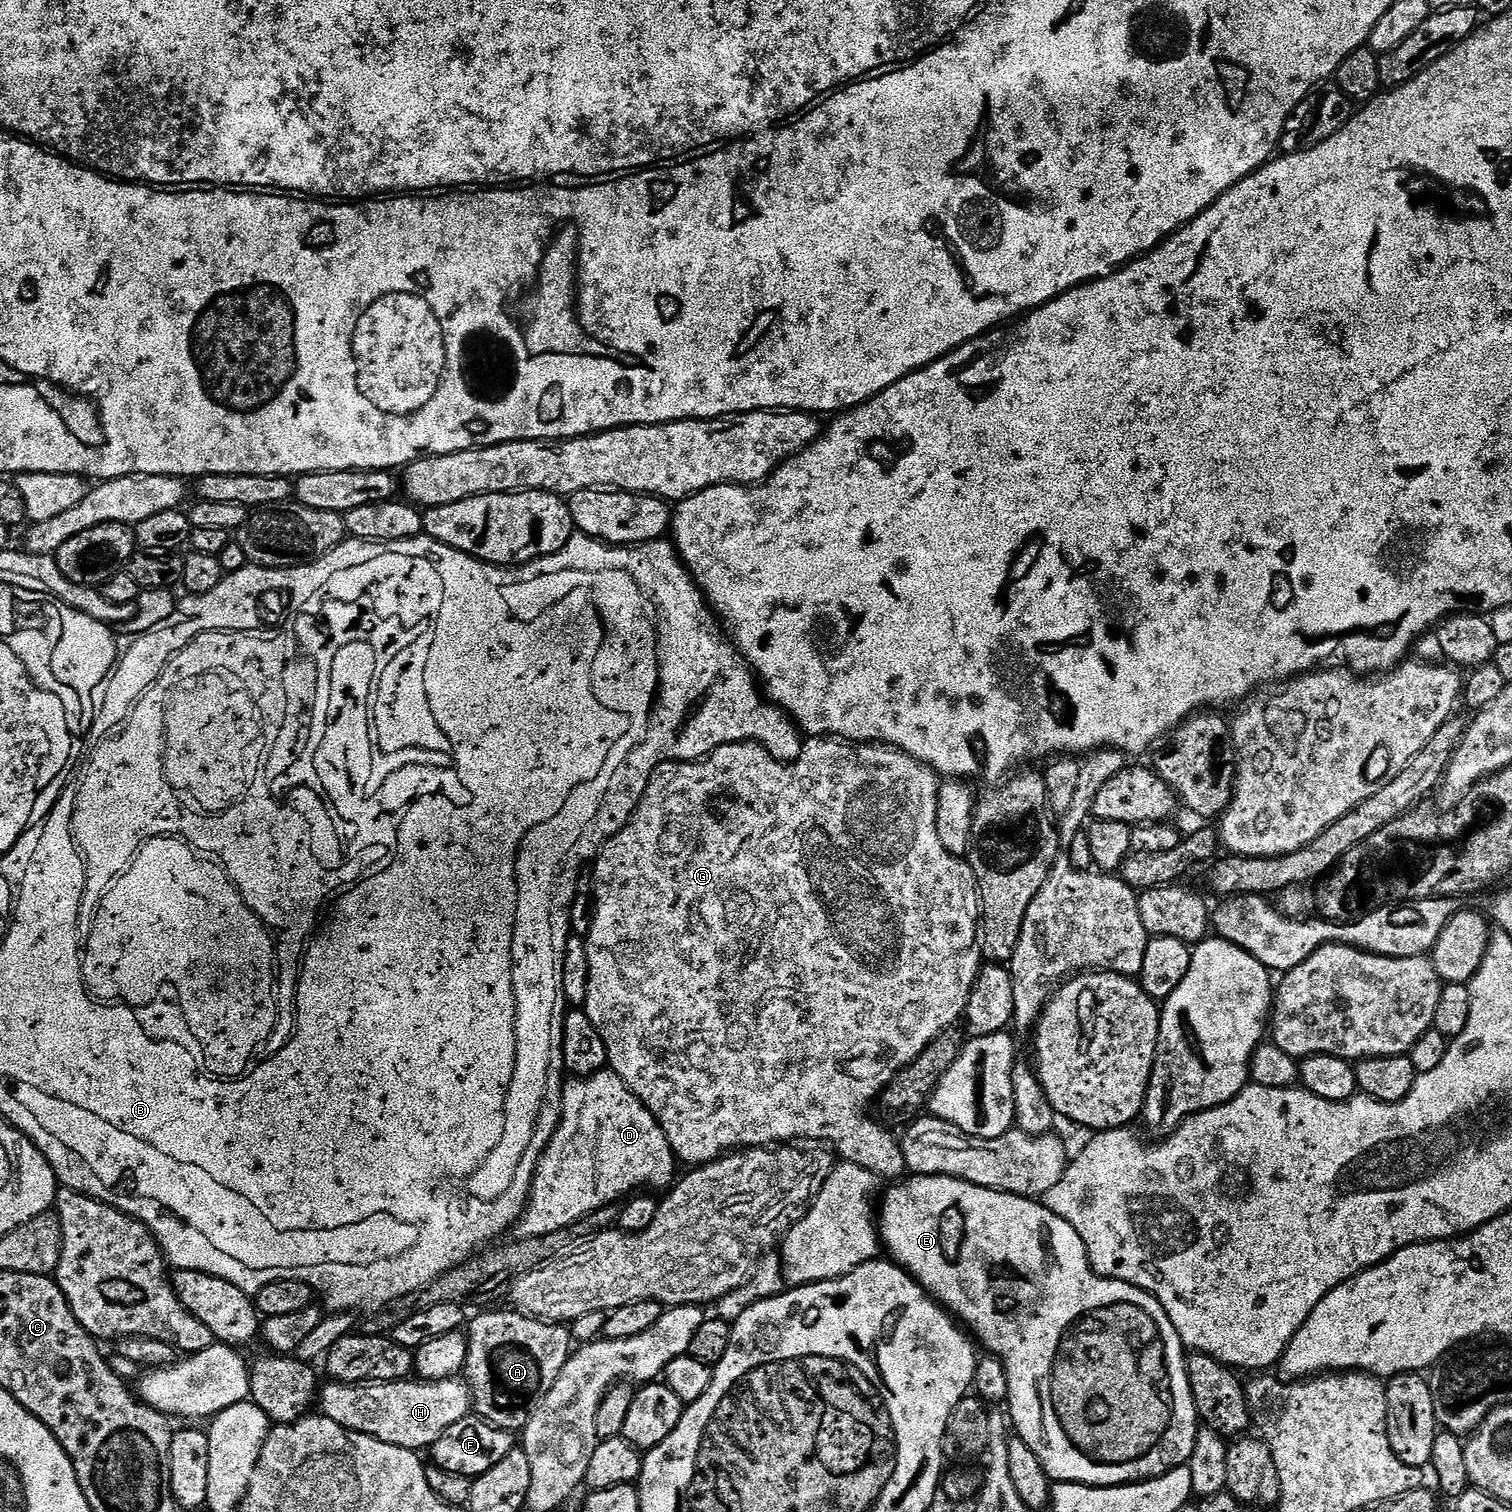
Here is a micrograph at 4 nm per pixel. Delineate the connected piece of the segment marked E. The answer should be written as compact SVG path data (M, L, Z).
M912 1174L889 1188L892 1189L885 1194L884 1205L878 1208L878 1231L887 1255L901 1268L906 1268L933 1300L943 1305L981 1345L984 1343L988 1347L985 1349L989 1353L1000 1357L1006 1366L1006 1378L1010 1378L1006 1412L1011 1427L1015 1435L1020 1436L1022 1442L1034 1450L1034 1454L1038 1454L1038 1462L1042 1462L1046 1474L1053 1481L1090 1484L1093 1488L1115 1488L1122 1484L1151 1480L1172 1468L1187 1465L1188 1459L1194 1454L1194 1442L1202 1421L1196 1414L1194 1394L1190 1390L1188 1356L1184 1343L1178 1330L1174 1330L1174 1322L1170 1322L1166 1310L1162 1310L1156 1297L1125 1280L1108 1280L1105 1276L1096 1275L1088 1261L1086 1246L1082 1246L1082 1238L1078 1238L1078 1230L1074 1230L1070 1222L1054 1214L1039 1199L1015 1196L986 1186L974 1186L974 1182L966 1182L957 1176Z

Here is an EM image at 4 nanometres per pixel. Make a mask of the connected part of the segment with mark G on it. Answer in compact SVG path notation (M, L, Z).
M814 736L814 737L811 737L811 738L808 738L808 739L805 739L805 740L804 740L804 749L803 749L803 750L802 750L802 754L801 754L801 755L800 755L800 757L798 757L798 759L797 759L797 760L795 760L795 762L794 762L794 763L793 763L793 764L782 764L782 763L780 763L780 761L778 761L778 760L775 760L775 759L774 759L774 757L772 757L772 755L771 755L771 754L769 754L769 752L768 752L768 751L766 751L766 750L765 750L765 749L764 749L764 748L763 748L763 746L762 746L762 745L760 745L760 744L757 744L757 743L755 743L755 742L745 742L745 743L742 743L742 744L723 744L723 745L722 745L722 746L718 746L718 750L714 750L714 751L713 751L713 752L711 752L711 753L710 753L710 754L709 754L709 755L708 755L708 756L706 756L706 757L704 757L704 759L702 759L702 760L685 760L685 761L683 761L683 762L681 762L681 761L678 761L678 760L670 760L670 761L668 761L668 763L667 763L667 764L659 764L659 765L658 765L658 767L656 767L656 769L655 769L655 770L654 770L654 771L652 771L652 776L651 776L651 777L650 777L650 778L649 778L649 779L648 779L648 785L647 785L647 786L646 786L646 790L645 790L645 791L644 791L644 793L643 793L643 794L642 794L642 798L641 798L641 799L640 799L640 801L639 801L639 802L638 802L638 806L637 806L637 807L636 807L636 809L635 809L635 810L634 810L634 814L633 814L633 815L632 815L632 816L631 816L631 818L630 818L630 819L628 819L628 825L626 825L626 827L624 827L624 828L623 828L623 830L621 830L621 832L619 832L619 833L618 833L618 834L617 834L617 836L612 836L612 837L611 837L611 838L609 838L609 840L606 840L606 841L605 841L605 842L604 842L604 846L603 846L603 848L601 848L601 850L600 850L600 854L599 854L599 856L597 856L597 857L596 857L596 859L595 859L595 861L594 861L594 867L596 867L596 869L594 869L594 870L593 870L593 872L592 872L592 877L590 877L590 883L591 883L591 885L592 885L592 887L593 887L593 889L594 889L594 899L595 899L595 902L596 902L596 909L595 909L595 910L594 910L594 922L593 922L593 923L592 923L592 925L591 925L591 926L590 926L590 930L589 930L589 931L588 931L588 934L587 934L587 937L586 937L586 939L585 939L585 941L584 941L584 945L585 945L585 946L586 946L586 958L587 958L587 959L588 959L588 961L589 961L589 962L590 962L590 978L589 978L589 979L588 979L588 989L587 989L587 990L586 990L586 1002L585 1002L585 1003L584 1003L584 1004L583 1004L583 1005L582 1005L582 1011L584 1011L584 1013L586 1013L586 1014L587 1014L587 1015L588 1015L588 1017L589 1017L589 1018L590 1018L590 1022L594 1022L594 1026L595 1026L595 1028L597 1028L597 1029L598 1029L598 1034L602 1034L602 1042L606 1042L606 1054L607 1054L607 1055L608 1055L608 1068L609 1068L609 1069L611 1069L611 1071L613 1071L613 1072L616 1072L616 1073L617 1073L617 1074L618 1074L618 1078L622 1078L622 1082L626 1082L626 1086L627 1086L627 1087L628 1087L628 1088L629 1088L629 1090L630 1090L630 1091L631 1091L631 1092L632 1092L632 1093L633 1093L633 1094L634 1094L634 1095L636 1095L636 1096L637 1096L637 1097L638 1097L638 1099L640 1099L640 1101L641 1101L641 1102L643 1102L643 1104L645 1104L645 1106L647 1106L647 1108L648 1108L648 1109L649 1109L649 1110L650 1110L650 1114L654 1114L654 1118L655 1118L655 1119L656 1119L656 1121L658 1121L658 1122L659 1122L659 1123L660 1123L660 1125L661 1125L661 1126L662 1126L662 1130L663 1130L663 1131L664 1131L664 1133L665 1133L665 1134L666 1134L666 1138L667 1138L667 1139L668 1139L668 1141L669 1141L669 1142L670 1142L670 1146L671 1146L671 1147L672 1147L672 1151L673 1151L673 1152L675 1152L675 1153L676 1153L676 1158L677 1158L677 1161L680 1161L680 1162L683 1162L683 1163L684 1163L684 1160L685 1160L685 1162L686 1162L686 1163L688 1163L688 1166L699 1166L699 1165L701 1165L701 1164L708 1164L708 1163L709 1163L709 1162L711 1162L711 1161L712 1161L712 1160L718 1160L718 1159L720 1159L720 1157L721 1157L721 1156L723 1156L723 1155L725 1155L725 1154L728 1154L728 1153L731 1153L731 1152L732 1152L732 1151L733 1151L733 1150L740 1150L740 1149L745 1149L745 1148L759 1148L759 1147L761 1147L761 1146L779 1146L779 1145L781 1145L781 1144L783 1144L783 1143L785 1143L785 1142L800 1142L800 1141L803 1141L803 1139L802 1139L802 1138L803 1138L803 1136L805 1136L805 1138L806 1138L806 1139L805 1139L805 1141L808 1141L808 1142L819 1142L819 1143L820 1143L820 1144L821 1144L821 1145L824 1145L824 1146L830 1146L830 1148L831 1148L831 1151L832 1151L832 1152L833 1152L833 1153L835 1153L835 1155L836 1155L836 1156L837 1156L837 1157L839 1157L839 1159L840 1159L840 1160L841 1160L841 1161L844 1161L844 1162L847 1162L847 1163L850 1163L850 1164L857 1164L857 1165L858 1165L858 1166L862 1166L862 1167L863 1167L863 1168L865 1168L865 1169L866 1169L866 1170L870 1170L870 1171L871 1171L871 1172L872 1172L872 1173L874 1173L874 1174L875 1174L875 1176L877 1176L877 1177L878 1177L878 1178L883 1178L883 1179L884 1179L884 1176L885 1176L885 1178L886 1178L886 1179L888 1179L888 1182L896 1182L896 1181L899 1181L899 1180L900 1180L900 1179L901 1179L901 1177L903 1177L903 1176L904 1176L904 1175L905 1175L905 1172L906 1172L906 1169L905 1169L905 1166L904 1166L904 1150L903 1150L903 1147L902 1147L902 1144L901 1144L901 1141L900 1141L900 1140L899 1140L899 1139L897 1139L897 1137L896 1137L896 1140L895 1140L895 1138L894 1138L894 1137L892 1137L892 1136L891 1136L891 1134L890 1134L890 1133L888 1133L888 1132L891 1132L891 1131L889 1131L889 1129L888 1129L888 1128L887 1128L887 1127L885 1127L885 1125L884 1125L884 1124L883 1124L883 1123L881 1123L881 1121L880 1121L880 1120L879 1120L879 1119L876 1119L876 1118L873 1118L873 1120L871 1120L871 1118L870 1118L870 1117L868 1117L868 1107L870 1107L870 1106L871 1106L871 1104L872 1104L872 1107L873 1107L873 1104L874 1104L874 1101L875 1101L875 1100L876 1100L876 1099L877 1099L877 1097L879 1097L879 1095L880 1095L880 1093L881 1093L881 1092L883 1092L883 1091L884 1091L884 1087L886 1087L886 1086L887 1086L887 1085L888 1085L888 1083L890 1083L890 1082L891 1082L891 1081L892 1081L892 1079L893 1079L893 1078L895 1078L895 1077L896 1077L896 1076L897 1076L897 1075L898 1075L898 1073L899 1073L899 1072L900 1072L900 1071L901 1071L901 1070L903 1070L903 1069L904 1069L904 1067L906 1067L906 1066L907 1066L907 1065L908 1065L908 1064L912 1064L912 1063L913 1063L913 1062L914 1062L914 1058L918 1058L918 1054L922 1054L922 1050L926 1050L926 1046L927 1046L927 1045L928 1045L928 1044L929 1044L929 1042L930 1042L930 1041L932 1041L932 1040L933 1040L933 1038L935 1038L935 1037L936 1037L936 1036L937 1036L937 1035L938 1035L938 1034L942 1034L942 1033L943 1033L943 1032L945 1032L945 1031L946 1031L946 1030L947 1030L947 1028L950 1028L950 1027L953 1027L953 1025L955 1025L955 1024L956 1024L956 1023L957 1023L957 1021L959 1021L959 1020L960 1020L960 1019L961 1019L961 1017L963 1017L963 1015L964 1015L964 1011L965 1011L965 1010L966 1010L966 1006L967 1006L967 1005L968 1005L968 998L969 998L969 996L970 996L970 990L971 990L971 989L972 989L972 986L973 986L973 984L974 984L974 982L975 982L975 981L976 981L976 976L977 976L977 974L979 974L979 972L980 972L980 970L981 970L981 967L982 967L982 957L981 957L981 954L980 954L980 950L979 950L979 947L978 947L978 925L979 925L979 922L980 922L980 893L979 893L979 891L978 891L978 889L977 889L977 887L976 887L976 875L975 875L975 874L974 874L974 870L973 870L973 869L972 869L972 867L971 867L971 866L969 866L969 864L968 864L968 861L967 861L967 859L964 859L964 858L961 858L961 857L958 857L958 856L955 856L955 855L954 855L954 854L950 854L950 850L946 850L946 846L942 846L942 841L940 841L940 839L939 839L939 838L938 838L938 822L937 822L937 821L936 821L936 818L937 818L937 816L938 816L938 790L939 790L939 788L940 788L940 787L939 787L939 785L938 785L938 776L937 776L937 773L935 773L935 772L933 772L933 771L932 771L932 769L931 769L931 768L929 768L929 767L928 767L928 765L927 765L927 764L923 764L923 763L922 763L922 761L920 761L920 760L916 760L916 759L914 759L914 758L913 758L913 756L908 756L908 755L906 755L906 754L905 754L905 752L902 752L902 751L900 751L900 749L899 749L899 748L893 748L893 747L891 747L891 746L885 746L885 745L884 745L884 744L883 744L883 743L880 743L880 742L853 742L853 741L850 741L850 740L842 740L842 739L840 739L840 737L839 737L839 736Z

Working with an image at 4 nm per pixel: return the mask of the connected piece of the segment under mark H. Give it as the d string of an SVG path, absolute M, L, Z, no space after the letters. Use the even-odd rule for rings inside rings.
M409 1378L406 1380L395 1380L394 1382L378 1382L377 1384L341 1384L339 1382L328 1382L328 1385L321 1387L318 1392L318 1404L323 1415L328 1416L334 1422L338 1422L343 1428L348 1428L352 1432L361 1432L367 1436L378 1438L382 1442L390 1442L390 1446L402 1446L406 1450L419 1453L420 1448L424 1450L431 1449L434 1442L438 1442L438 1438L442 1438L442 1434L446 1434L446 1430L450 1430L450 1426L454 1426L454 1422L462 1422L462 1418L466 1418L473 1411L472 1407L472 1391L469 1390L467 1383L463 1379L453 1378L443 1380L442 1382L430 1382L419 1378Z

